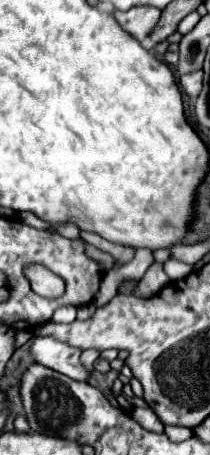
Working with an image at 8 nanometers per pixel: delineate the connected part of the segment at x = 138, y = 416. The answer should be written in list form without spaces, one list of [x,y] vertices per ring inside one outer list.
[[[150,407],[133,409],[132,417],[134,417],[144,429],[156,431],[156,433],[164,433],[164,425],[160,423],[160,419],[156,417],[156,413],[154,413]]]

